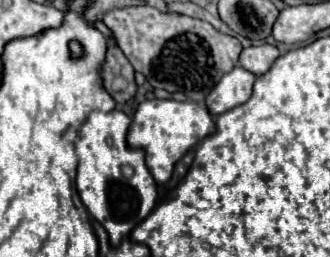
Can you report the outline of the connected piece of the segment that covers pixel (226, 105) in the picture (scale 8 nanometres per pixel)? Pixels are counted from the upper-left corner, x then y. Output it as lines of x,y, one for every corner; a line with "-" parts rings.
234,67
230,73
226,73
220,83
206,95
206,109
212,117
218,117
220,113
226,113
242,103
246,103
252,95
252,85
256,81
256,75

